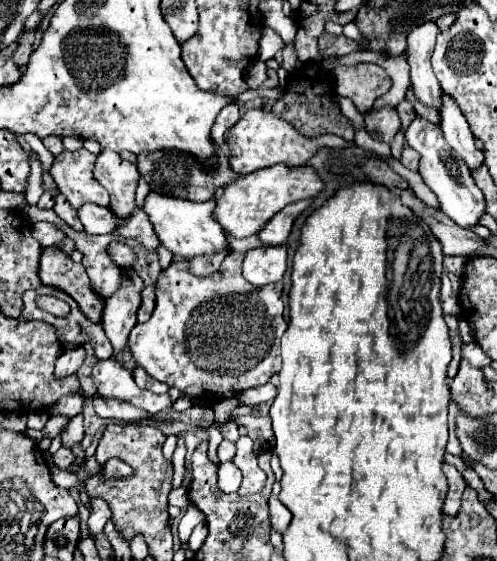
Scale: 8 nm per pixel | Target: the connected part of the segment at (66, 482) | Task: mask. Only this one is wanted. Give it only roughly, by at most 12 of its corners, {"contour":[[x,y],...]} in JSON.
{"contour":[[60,470],[50,471],[54,483],[70,489],[79,484],[75,474]]}

